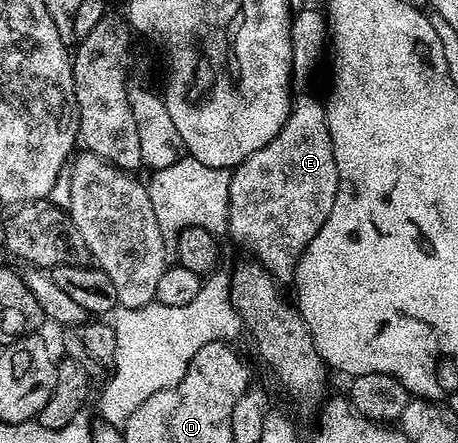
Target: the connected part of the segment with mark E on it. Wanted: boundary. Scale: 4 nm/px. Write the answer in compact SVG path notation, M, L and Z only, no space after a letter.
M300 97L293 102L292 112L278 137L255 151L231 174L227 234L234 242L241 243L253 255L249 256L276 281L291 280L295 276L300 254L310 245L322 225L326 225L330 209L334 209L334 197L340 184L325 104L321 100L319 103L316 99L304 98L308 97Z

